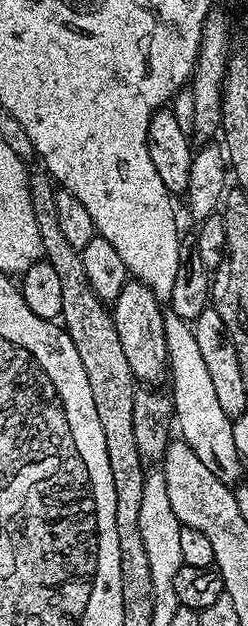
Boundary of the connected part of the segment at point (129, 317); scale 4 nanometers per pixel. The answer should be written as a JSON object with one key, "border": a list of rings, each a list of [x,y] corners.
{"border":[[[127,280],[118,297],[112,303],[114,326],[120,335],[120,347],[124,347],[124,359],[132,367],[135,382],[146,387],[162,387],[168,381],[168,351],[164,339],[163,302],[144,283]]]}

